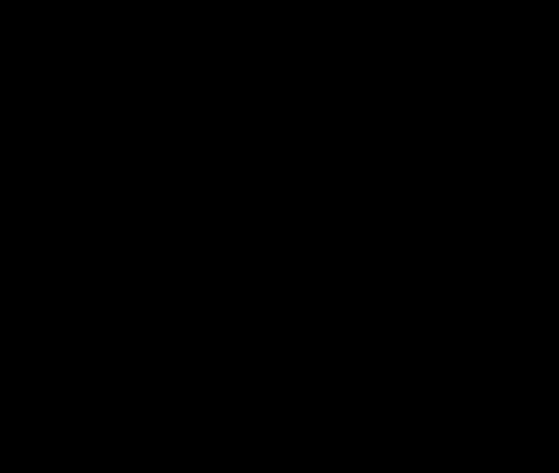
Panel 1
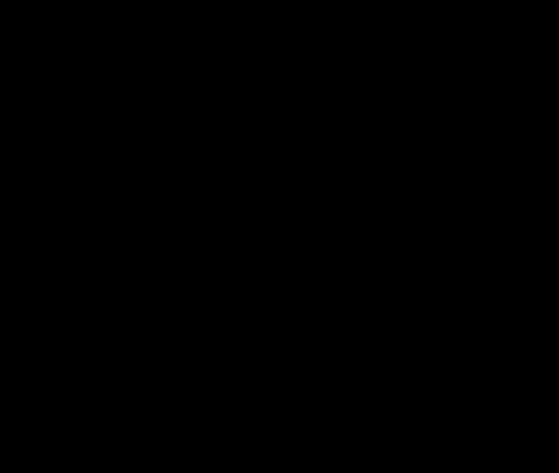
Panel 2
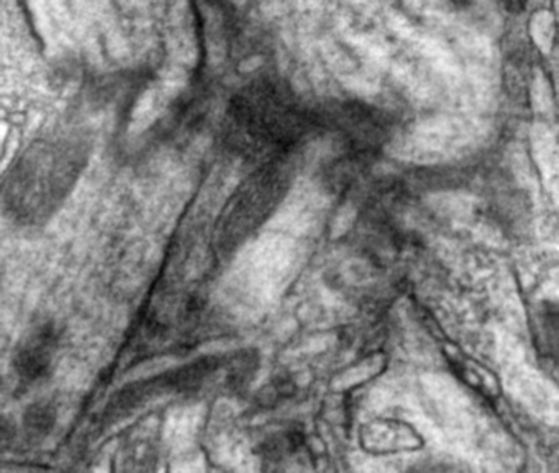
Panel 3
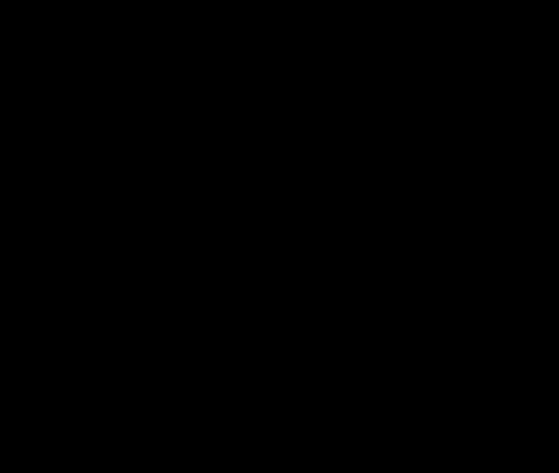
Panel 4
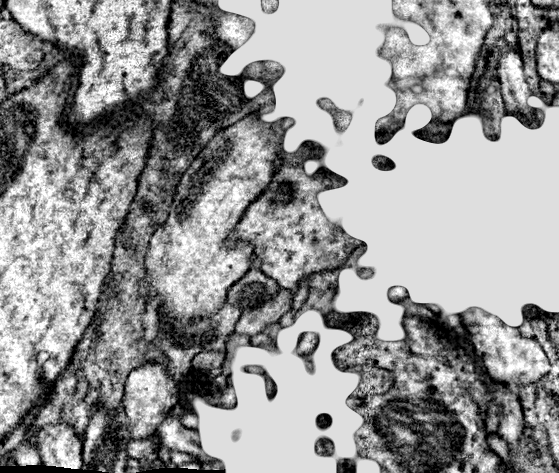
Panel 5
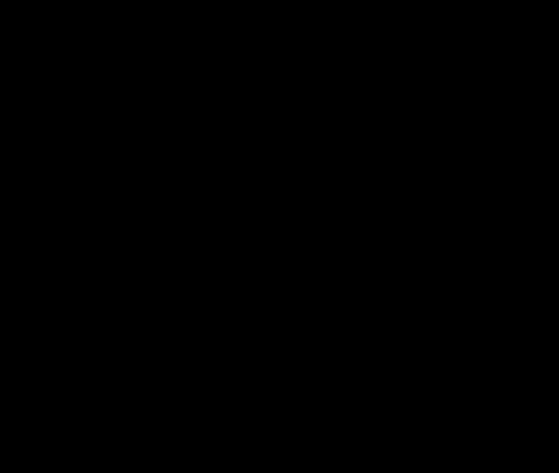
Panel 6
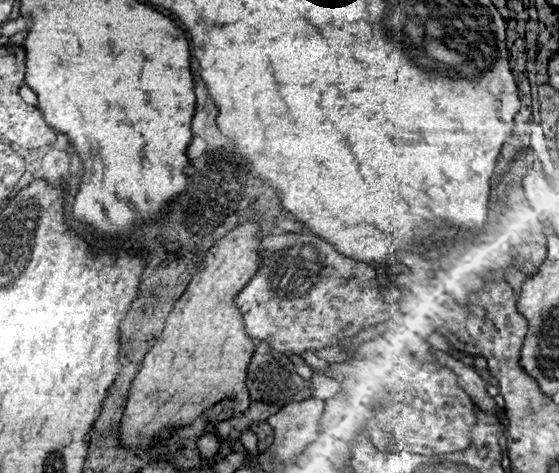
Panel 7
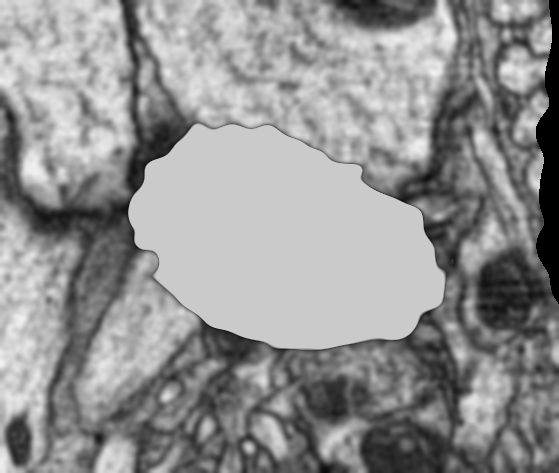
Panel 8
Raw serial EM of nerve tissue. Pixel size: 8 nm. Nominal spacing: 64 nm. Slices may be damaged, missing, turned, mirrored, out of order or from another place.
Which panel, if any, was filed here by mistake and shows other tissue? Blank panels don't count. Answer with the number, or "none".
none

